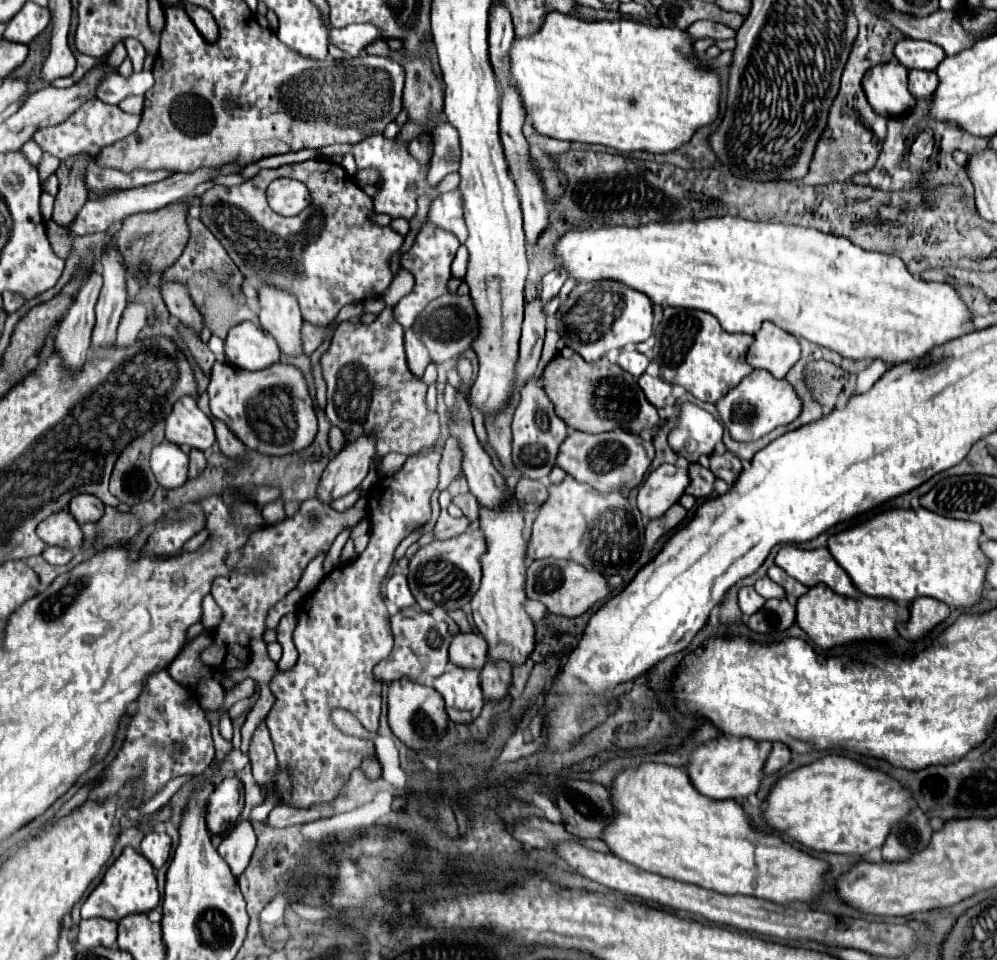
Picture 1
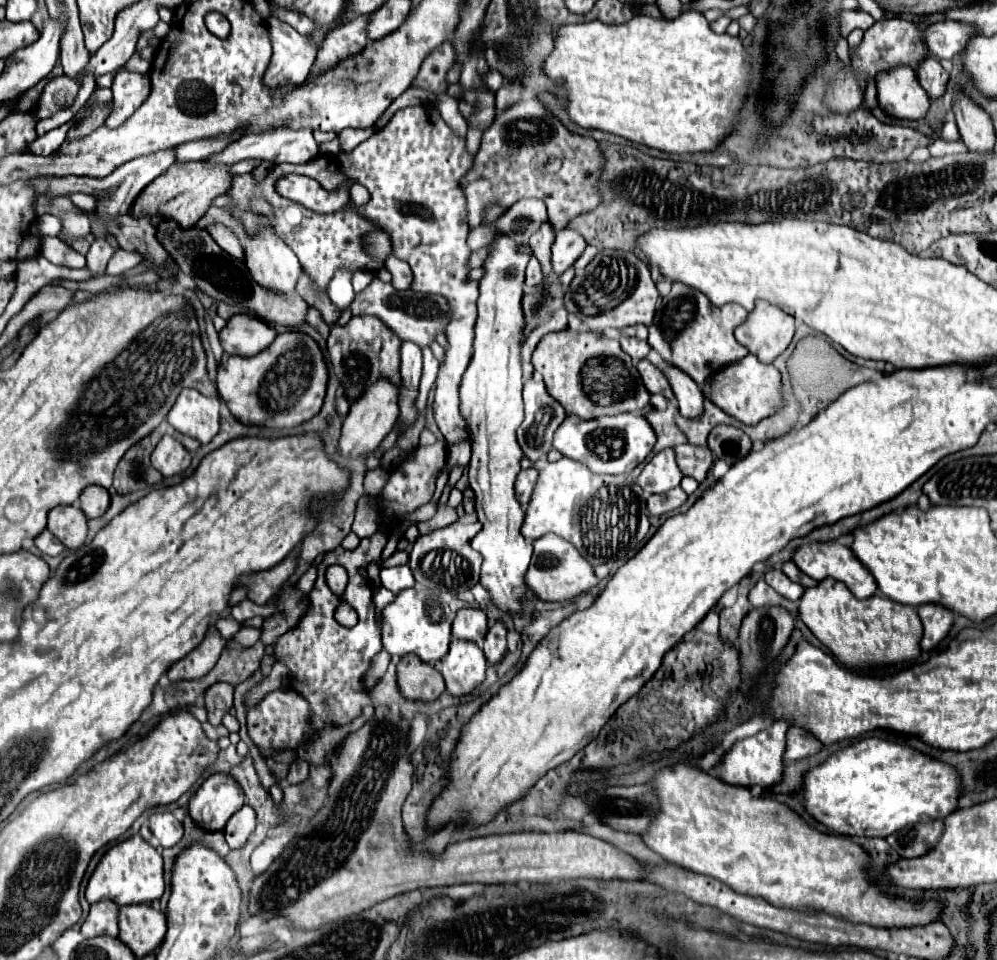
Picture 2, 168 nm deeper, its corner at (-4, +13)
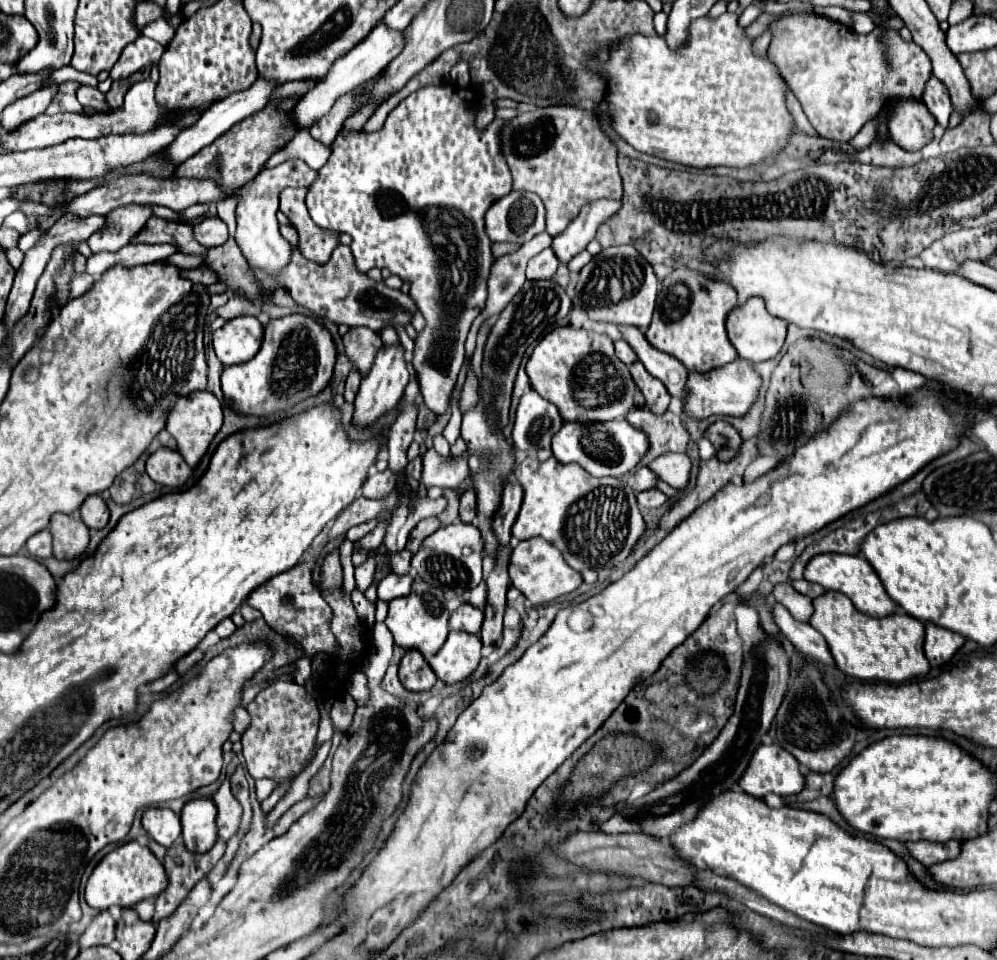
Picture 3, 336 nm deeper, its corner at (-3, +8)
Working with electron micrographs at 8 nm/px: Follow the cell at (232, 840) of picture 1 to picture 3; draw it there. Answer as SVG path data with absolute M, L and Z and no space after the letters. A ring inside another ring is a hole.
M232 761L227 766L227 773L222 786L212 794L212 802L216 802L216 826L218 826L218 836L222 840L230 840L240 824L240 816L242 816L242 806L238 804L238 800L232 796L228 778L234 773L237 763Z

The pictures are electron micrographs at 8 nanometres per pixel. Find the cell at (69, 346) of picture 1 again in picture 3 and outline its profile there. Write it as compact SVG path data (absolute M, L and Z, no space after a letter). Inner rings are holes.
M132 204L120 206L118 210L108 212L108 230L100 230L100 234L92 234L88 238L88 246L92 252L110 250L116 252L128 244L128 240L144 228L144 222L152 216L150 204Z

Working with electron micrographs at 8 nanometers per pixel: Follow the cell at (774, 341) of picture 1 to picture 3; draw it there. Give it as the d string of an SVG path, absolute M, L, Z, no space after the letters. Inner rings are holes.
M748 298L748 302L738 304L736 310L730 310L730 314L726 318L726 332L728 332L732 346L736 348L740 358L744 358L752 364L770 360L782 350L782 344L786 338L786 326L788 326L786 320L776 318L766 310L762 298Z

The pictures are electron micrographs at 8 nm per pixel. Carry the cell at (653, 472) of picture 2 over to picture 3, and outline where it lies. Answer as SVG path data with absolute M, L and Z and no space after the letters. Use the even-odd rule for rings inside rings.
M642 466L642 468L638 468L638 470L634 472L634 486L632 486L632 488L634 488L636 492L654 488L654 484L656 484L656 474L654 474L652 470L648 470L646 466Z

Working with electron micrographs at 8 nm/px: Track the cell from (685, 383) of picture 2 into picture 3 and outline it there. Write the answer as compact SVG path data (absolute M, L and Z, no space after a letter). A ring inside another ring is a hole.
M618 326L622 338L632 346L638 360L646 366L646 370L656 376L674 398L684 398L684 384L688 378L688 370L674 356L656 350L646 336L636 326Z

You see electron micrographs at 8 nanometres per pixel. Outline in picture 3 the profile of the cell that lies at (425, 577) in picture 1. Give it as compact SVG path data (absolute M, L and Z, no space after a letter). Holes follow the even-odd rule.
M450 524L438 528L434 534L430 534L420 550L412 558L412 568L416 570L416 576L436 588L452 590L456 596L462 596L464 592L476 588L482 580L482 554L480 554L480 530L472 524ZM470 546L470 554L464 556L462 548Z

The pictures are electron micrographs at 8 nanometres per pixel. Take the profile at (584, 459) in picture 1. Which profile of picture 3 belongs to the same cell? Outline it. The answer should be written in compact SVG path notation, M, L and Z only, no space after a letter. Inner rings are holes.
M612 420L612 422L564 422L564 426L552 436L552 452L558 462L580 464L592 476L624 476L644 456L648 450L648 438L644 432L630 426L626 420Z

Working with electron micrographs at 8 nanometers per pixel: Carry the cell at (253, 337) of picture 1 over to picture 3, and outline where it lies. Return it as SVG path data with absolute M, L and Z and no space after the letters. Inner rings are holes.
M240 316L228 320L214 332L212 346L218 360L224 366L242 364L256 356L264 338L264 326L252 316Z

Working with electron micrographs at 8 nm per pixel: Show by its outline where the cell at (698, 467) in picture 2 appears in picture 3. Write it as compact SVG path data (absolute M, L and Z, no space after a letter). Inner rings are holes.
M664 454L648 464L648 468L672 488L684 488L690 476L690 458L686 454Z

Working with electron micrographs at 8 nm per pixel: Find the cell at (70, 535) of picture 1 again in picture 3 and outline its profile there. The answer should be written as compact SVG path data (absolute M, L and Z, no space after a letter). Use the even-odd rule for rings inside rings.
M54 514L48 530L54 536L54 556L60 560L78 558L90 542L88 526L72 514Z

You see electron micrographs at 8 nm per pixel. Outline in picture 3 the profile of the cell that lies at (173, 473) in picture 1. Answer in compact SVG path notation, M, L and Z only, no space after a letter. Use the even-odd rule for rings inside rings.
M158 448L146 460L146 472L154 482L172 488L182 486L192 476L192 468L186 464L186 460L170 448Z

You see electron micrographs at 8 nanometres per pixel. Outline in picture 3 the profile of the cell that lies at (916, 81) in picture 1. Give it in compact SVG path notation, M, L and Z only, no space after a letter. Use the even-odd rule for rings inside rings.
M930 78L922 96L922 102L928 106L928 110L934 114L936 122L946 128L948 126L948 118L952 114L952 102L948 98L948 90L946 86L938 80L938 78Z

